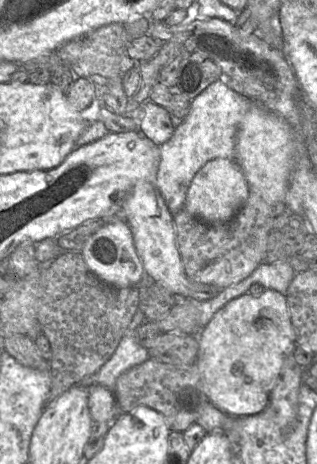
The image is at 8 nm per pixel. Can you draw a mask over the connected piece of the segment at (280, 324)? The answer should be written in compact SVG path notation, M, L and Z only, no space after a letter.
M266 289L258 297L244 294L231 300L199 334L197 363L209 402L230 416L262 412L270 403L270 392L295 346L295 332L284 294Z

